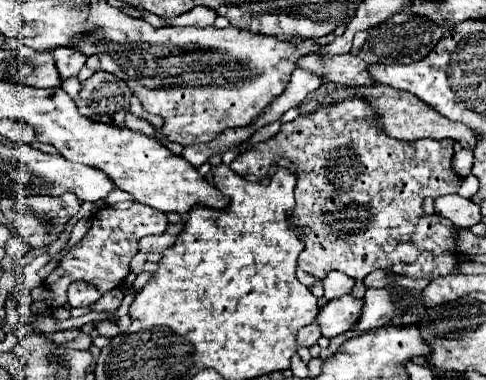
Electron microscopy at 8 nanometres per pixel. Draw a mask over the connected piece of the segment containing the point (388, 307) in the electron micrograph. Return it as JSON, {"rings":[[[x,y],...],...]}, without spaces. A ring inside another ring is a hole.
{"rings":[[[368,288],[362,302],[364,302],[362,312],[360,312],[360,318],[356,320],[352,332],[362,334],[362,332],[368,332],[368,330],[386,326],[398,314],[398,310],[394,310],[394,304],[390,300],[388,290]]]}

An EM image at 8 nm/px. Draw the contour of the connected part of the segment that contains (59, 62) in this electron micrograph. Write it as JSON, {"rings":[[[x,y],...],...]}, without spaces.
{"rings":[[[56,48],[56,52],[52,52],[52,54],[54,54],[56,68],[58,68],[58,74],[60,74],[62,82],[78,76],[82,66],[86,64],[86,56],[72,50],[72,48]]]}

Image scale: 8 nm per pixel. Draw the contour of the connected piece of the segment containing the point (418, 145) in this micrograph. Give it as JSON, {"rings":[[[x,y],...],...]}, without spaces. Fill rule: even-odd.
{"rings":[[[346,98],[346,100],[340,100],[340,102],[332,102],[332,104],[328,104],[328,106],[320,106],[320,108],[316,108],[316,110],[310,112],[310,114],[298,116],[296,120],[282,124],[282,126],[280,126],[280,132],[278,132],[274,138],[270,138],[268,142],[258,142],[258,144],[254,144],[252,148],[248,148],[246,152],[238,154],[238,156],[234,158],[234,162],[230,164],[230,168],[232,168],[234,172],[242,174],[242,176],[246,176],[246,174],[262,176],[264,170],[268,170],[268,166],[270,166],[272,162],[278,162],[280,158],[288,158],[290,162],[296,164],[296,178],[298,178],[296,190],[294,190],[294,194],[296,194],[296,206],[294,206],[290,218],[292,218],[292,222],[294,222],[294,226],[302,228],[300,240],[304,242],[306,248],[304,248],[304,252],[302,252],[300,258],[298,258],[298,268],[302,268],[304,272],[308,272],[308,274],[312,274],[312,276],[316,276],[316,278],[322,280],[328,272],[338,270],[338,272],[348,274],[348,276],[354,278],[354,280],[362,280],[364,276],[368,276],[368,274],[374,272],[374,270],[380,270],[380,268],[388,270],[388,268],[390,268],[394,274],[402,274],[402,276],[408,276],[408,278],[428,278],[428,280],[430,280],[432,276],[450,274],[450,272],[460,264],[460,254],[458,254],[458,248],[456,248],[456,236],[458,236],[458,234],[456,234],[456,228],[442,226],[440,220],[438,220],[438,216],[428,216],[428,214],[424,214],[424,210],[422,210],[422,202],[424,202],[426,198],[440,198],[440,196],[446,196],[446,194],[456,194],[458,188],[460,188],[462,182],[464,182],[464,180],[454,172],[454,168],[452,168],[452,156],[454,156],[452,144],[454,144],[452,140],[430,140],[430,138],[426,138],[426,140],[406,142],[406,140],[390,138],[390,136],[378,126],[378,116],[376,116],[376,112],[366,104],[366,100],[362,102],[362,98]]]}

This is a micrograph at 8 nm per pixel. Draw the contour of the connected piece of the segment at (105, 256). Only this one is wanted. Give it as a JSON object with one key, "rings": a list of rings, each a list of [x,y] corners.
{"rings":[[[134,202],[130,210],[118,210],[112,206],[100,208],[90,222],[90,230],[84,234],[84,238],[60,260],[60,264],[46,276],[44,286],[48,292],[52,292],[52,304],[64,306],[66,304],[66,290],[72,282],[84,280],[96,286],[102,294],[108,290],[114,290],[122,286],[124,278],[128,276],[128,264],[130,258],[138,252],[140,238],[148,234],[164,234],[168,230],[168,214],[162,210],[156,210],[146,204]]]}

